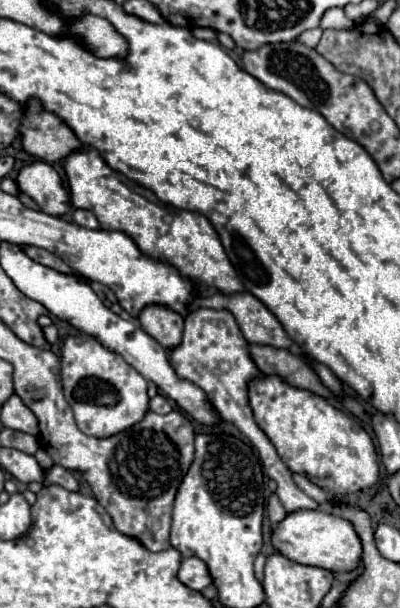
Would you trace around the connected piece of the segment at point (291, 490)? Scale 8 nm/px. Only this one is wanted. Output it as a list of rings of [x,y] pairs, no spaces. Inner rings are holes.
[[[198,309],[186,315],[184,329],[182,329],[182,341],[180,345],[168,349],[168,361],[174,367],[176,375],[180,379],[188,379],[190,383],[198,385],[204,393],[212,409],[218,413],[220,419],[234,423],[258,449],[264,471],[270,479],[278,483],[276,495],[280,497],[284,509],[288,513],[298,509],[318,509],[316,501],[312,501],[302,489],[298,489],[292,481],[292,471],[282,463],[278,457],[272,441],[266,437],[266,433],[256,425],[250,403],[248,403],[248,383],[256,377],[264,377],[264,373],[256,367],[256,363],[250,357],[248,341],[244,341],[244,335],[238,329],[236,319],[226,309]]]

